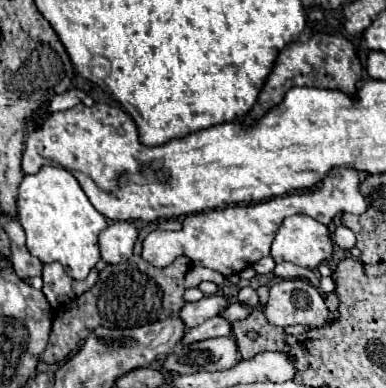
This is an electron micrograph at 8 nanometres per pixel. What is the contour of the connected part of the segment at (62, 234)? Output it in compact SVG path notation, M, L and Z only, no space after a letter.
M45 165L39 173L25 175L19 185L17 213L27 233L27 249L31 255L41 259L41 263L59 261L73 279L85 279L89 275L99 261L97 235L107 223L67 169Z

